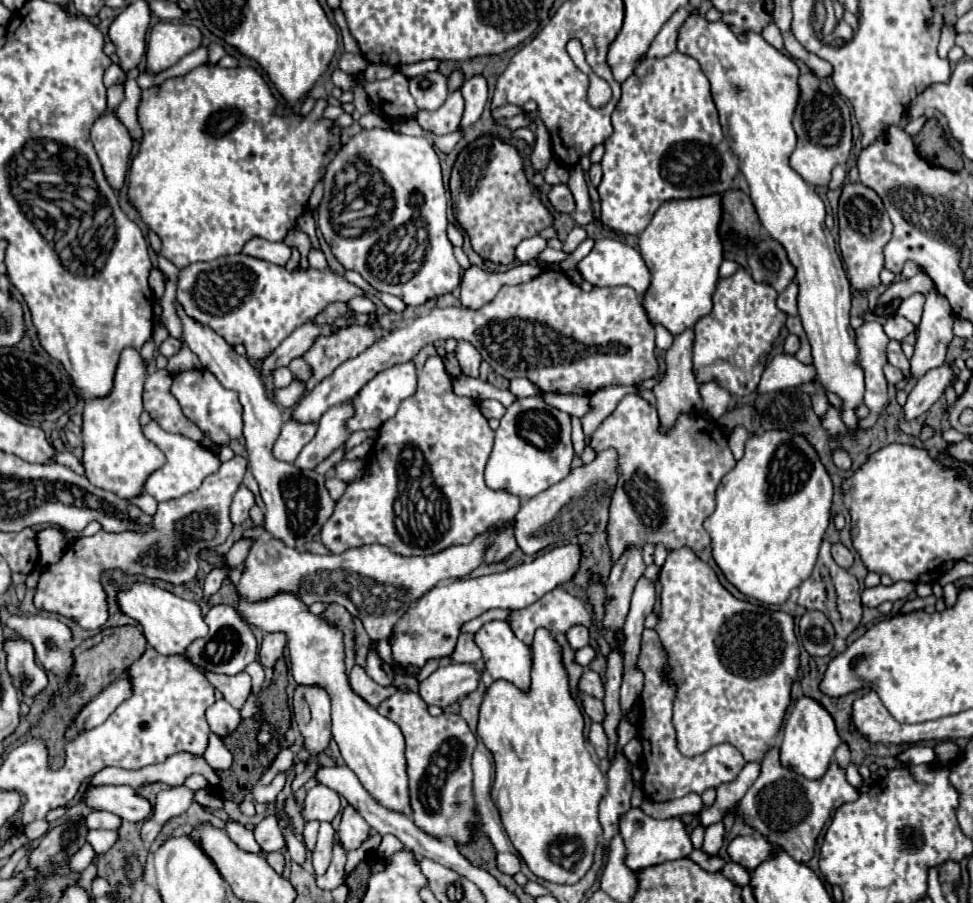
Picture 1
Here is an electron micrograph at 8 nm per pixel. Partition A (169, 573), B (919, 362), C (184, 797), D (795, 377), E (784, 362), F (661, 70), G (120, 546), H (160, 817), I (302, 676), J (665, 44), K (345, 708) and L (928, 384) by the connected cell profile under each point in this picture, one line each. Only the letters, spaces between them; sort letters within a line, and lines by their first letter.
A G
B
C H
D E
F
I K
J
L

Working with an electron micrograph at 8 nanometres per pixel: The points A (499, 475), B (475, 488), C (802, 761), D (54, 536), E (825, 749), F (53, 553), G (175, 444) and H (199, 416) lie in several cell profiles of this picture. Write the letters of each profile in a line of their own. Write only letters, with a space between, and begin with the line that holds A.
A
B
C E
D F
G
H

